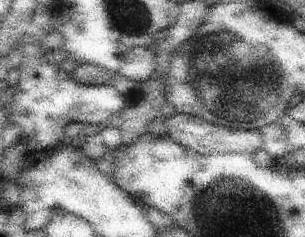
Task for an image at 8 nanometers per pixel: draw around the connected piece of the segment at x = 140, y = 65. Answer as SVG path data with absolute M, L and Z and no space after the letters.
M135 46L129 50L119 68L119 73L123 77L129 78L135 82L147 82L157 70L157 56L151 48L145 46Z

